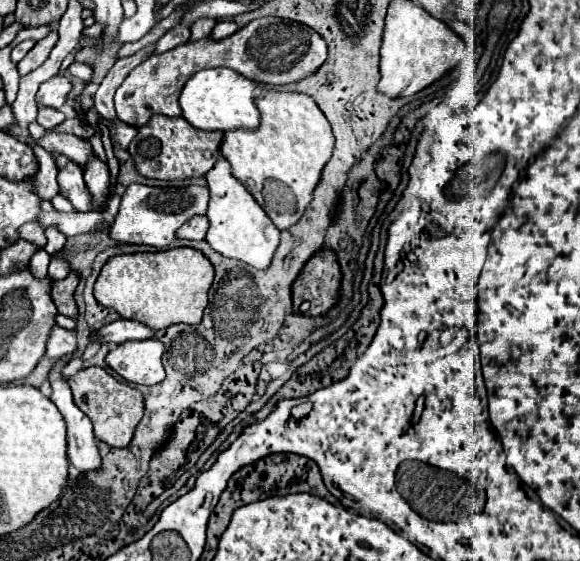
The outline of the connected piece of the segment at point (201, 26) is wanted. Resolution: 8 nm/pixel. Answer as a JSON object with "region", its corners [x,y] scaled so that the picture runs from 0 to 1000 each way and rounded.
{"region":[[[343,34],[343,37],[329,48],[329,70],[326,70],[326,77],[336,77],[336,73],[357,66],[357,62],[364,59],[364,52],[371,48],[371,41],[374,41],[371,34]]]}

